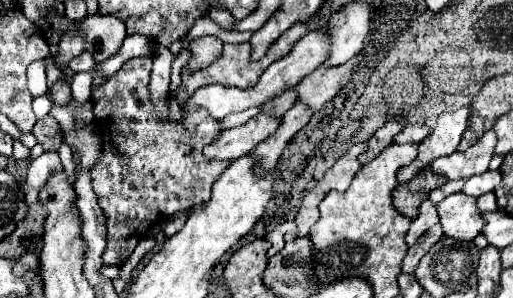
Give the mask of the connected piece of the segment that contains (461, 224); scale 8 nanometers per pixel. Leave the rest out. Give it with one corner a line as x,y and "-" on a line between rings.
463,192
447,196
441,204
437,204
437,212
445,236
459,242
473,240
485,226
485,220
477,208
477,198
469,198

